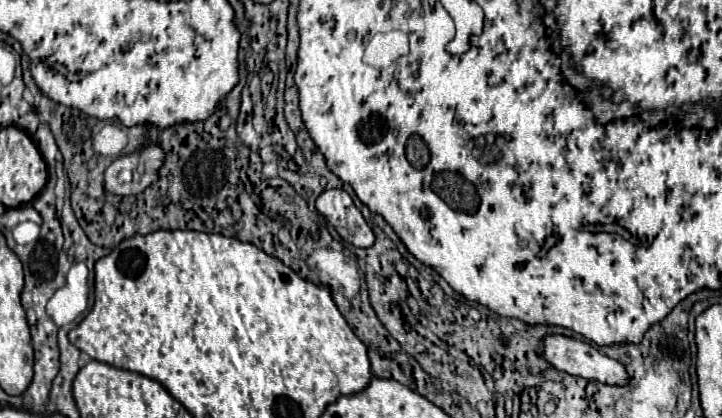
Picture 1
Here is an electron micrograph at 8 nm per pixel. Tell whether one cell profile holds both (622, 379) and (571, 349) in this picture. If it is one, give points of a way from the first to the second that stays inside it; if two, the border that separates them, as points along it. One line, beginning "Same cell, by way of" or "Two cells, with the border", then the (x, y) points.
Same cell, by way of (594, 364)

